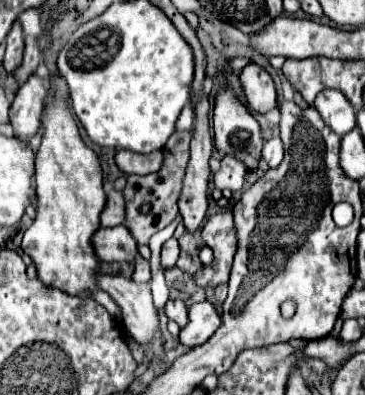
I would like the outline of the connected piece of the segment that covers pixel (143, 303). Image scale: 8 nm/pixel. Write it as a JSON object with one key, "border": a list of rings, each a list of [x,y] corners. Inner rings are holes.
{"border":[[[96,275],[96,287],[106,291],[122,309],[122,323],[126,327],[126,331],[138,341],[142,343],[142,347],[146,349],[146,345],[150,345],[150,357],[160,357],[164,353],[162,349],[162,339],[160,339],[160,327],[158,327],[158,315],[156,309],[152,305],[152,295],[150,295],[150,281],[148,283],[134,283],[132,279],[126,279],[122,275]]]}

